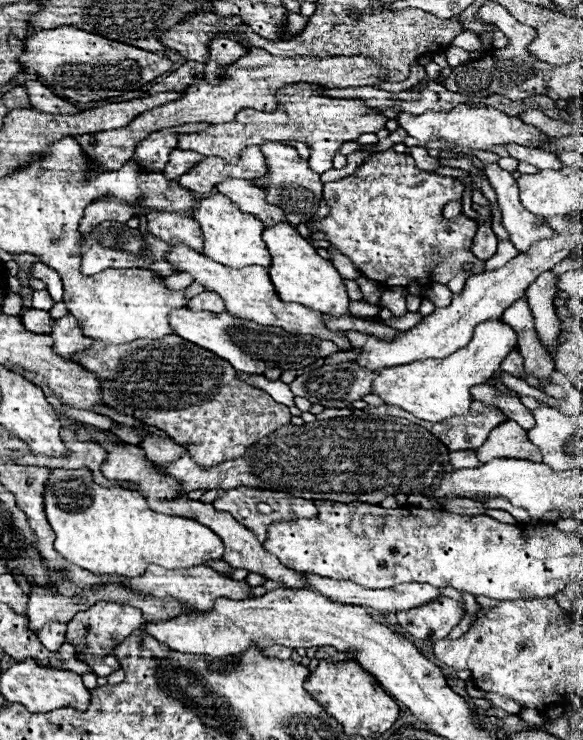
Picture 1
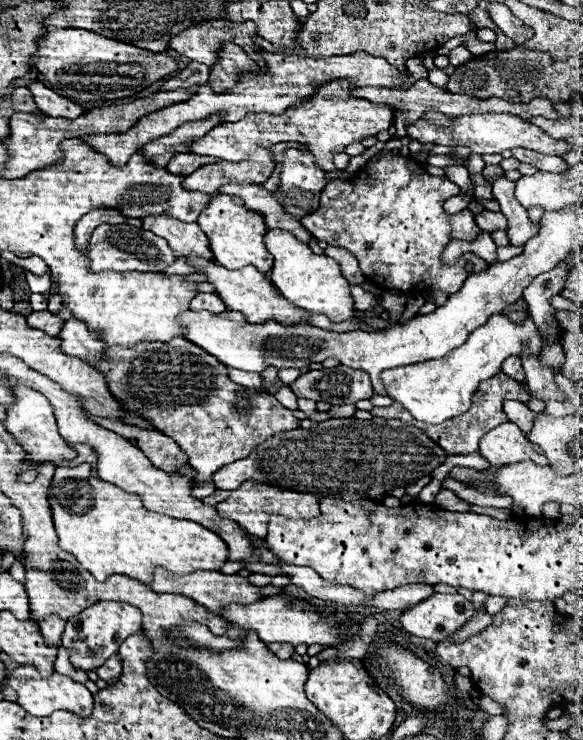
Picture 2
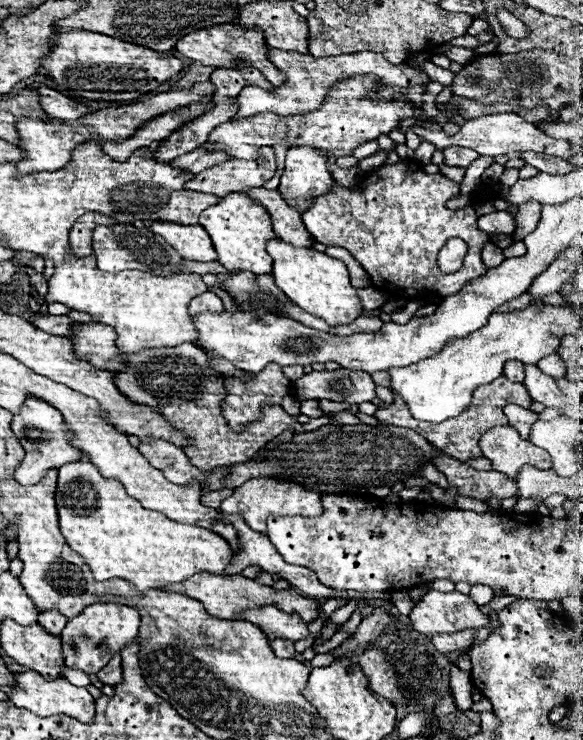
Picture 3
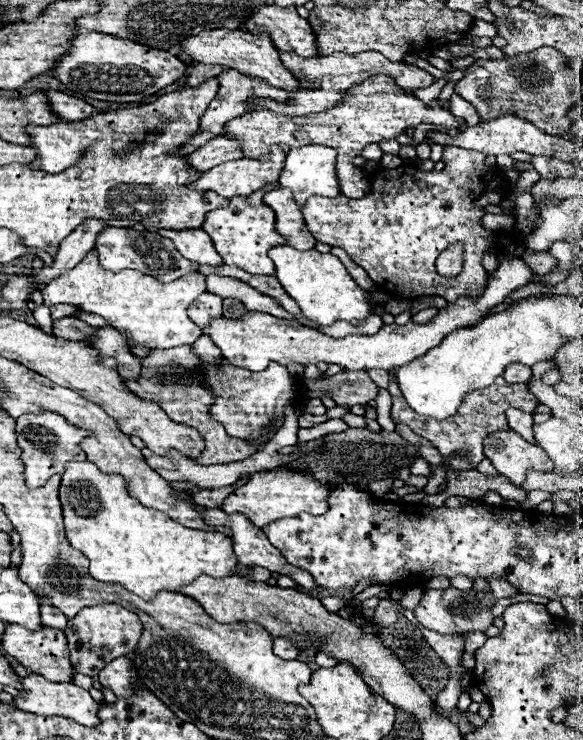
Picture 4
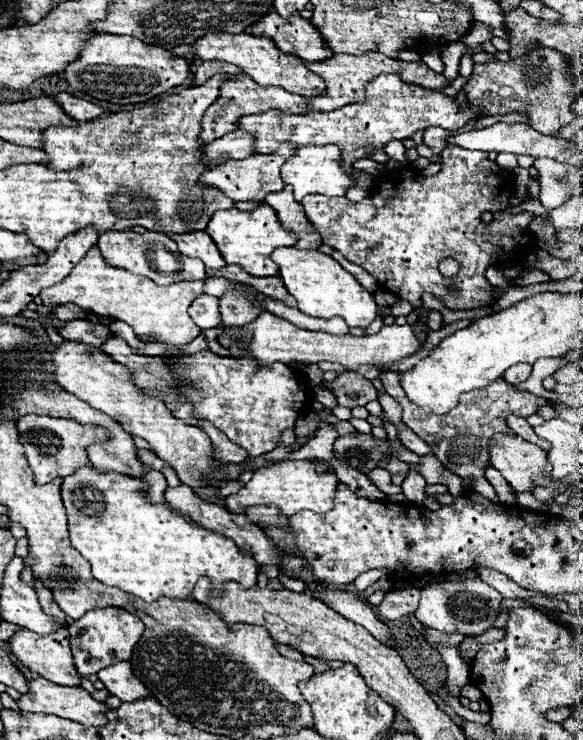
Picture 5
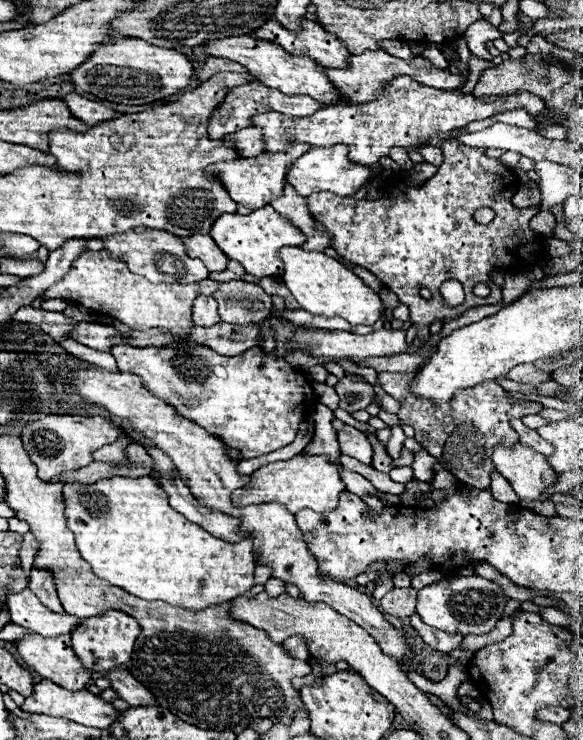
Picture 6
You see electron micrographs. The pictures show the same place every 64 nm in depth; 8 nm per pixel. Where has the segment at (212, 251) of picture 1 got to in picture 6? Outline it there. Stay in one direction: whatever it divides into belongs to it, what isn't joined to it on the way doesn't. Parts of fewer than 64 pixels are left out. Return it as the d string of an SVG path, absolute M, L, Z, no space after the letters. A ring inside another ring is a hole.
M270 204L254 210L248 216L242 214L220 214L216 222L210 228L210 236L220 246L220 250L228 256L228 260L240 262L248 274L256 278L264 276L282 276L284 264L280 264L276 252L282 246L300 246L304 242L304 236L298 228L294 228L284 216L280 216Z

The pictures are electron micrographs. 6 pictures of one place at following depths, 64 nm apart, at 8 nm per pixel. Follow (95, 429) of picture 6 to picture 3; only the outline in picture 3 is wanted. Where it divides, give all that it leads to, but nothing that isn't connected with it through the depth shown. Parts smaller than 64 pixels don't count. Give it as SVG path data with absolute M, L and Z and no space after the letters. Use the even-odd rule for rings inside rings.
M30 396L30 398L24 400L24 406L12 418L12 432L16 434L22 448L26 450L26 456L20 462L20 466L16 470L16 476L14 476L24 486L38 484L44 478L48 468L60 468L62 464L76 462L76 460L82 458L82 452L78 448L70 446L70 438L64 430L60 412L56 408L52 408L48 402L40 400L40 398Z

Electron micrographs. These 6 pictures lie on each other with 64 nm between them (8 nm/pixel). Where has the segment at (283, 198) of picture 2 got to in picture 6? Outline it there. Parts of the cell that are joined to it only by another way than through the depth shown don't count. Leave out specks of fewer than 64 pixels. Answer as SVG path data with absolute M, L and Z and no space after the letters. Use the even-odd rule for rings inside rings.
M342 144L310 148L292 166L286 168L286 182L294 186L298 196L310 196L312 192L332 192L336 196L352 196L352 192L358 192L360 186L368 184L374 176L368 168L346 160L346 154L348 154L346 146Z

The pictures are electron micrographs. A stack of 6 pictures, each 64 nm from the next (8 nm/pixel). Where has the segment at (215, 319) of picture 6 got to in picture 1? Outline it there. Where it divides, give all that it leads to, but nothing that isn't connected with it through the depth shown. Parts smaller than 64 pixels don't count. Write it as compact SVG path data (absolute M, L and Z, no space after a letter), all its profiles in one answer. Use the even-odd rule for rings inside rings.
M200 292L200 294L196 294L196 296L188 302L188 308L190 308L190 310L196 310L196 312L208 310L208 312L214 312L214 314L220 314L220 312L226 310L222 298L220 298L216 292Z

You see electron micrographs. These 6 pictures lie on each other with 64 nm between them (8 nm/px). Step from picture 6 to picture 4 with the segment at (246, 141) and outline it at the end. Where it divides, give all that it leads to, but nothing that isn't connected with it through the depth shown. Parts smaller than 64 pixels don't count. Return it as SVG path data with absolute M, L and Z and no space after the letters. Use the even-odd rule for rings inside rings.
M216 136L196 152L188 154L186 162L198 172L206 172L222 162L236 160L236 158L242 158L240 148L236 148L236 140L224 140L224 136Z

